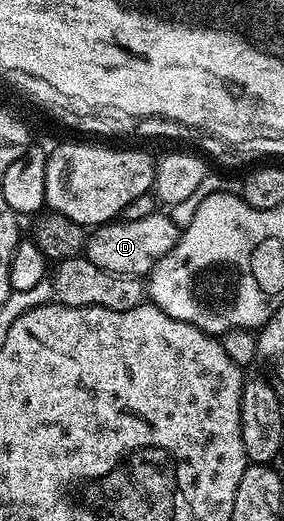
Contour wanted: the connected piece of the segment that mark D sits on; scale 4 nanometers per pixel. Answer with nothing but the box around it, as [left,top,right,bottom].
[84,211,180,278]

